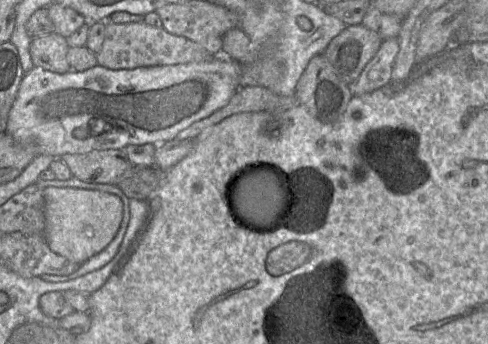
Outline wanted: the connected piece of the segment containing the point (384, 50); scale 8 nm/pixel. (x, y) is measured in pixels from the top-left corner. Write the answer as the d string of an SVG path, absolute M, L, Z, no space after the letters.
M398 36L383 40L376 54L366 64L358 79L353 83L352 94L370 93L391 82L392 69L398 51Z

